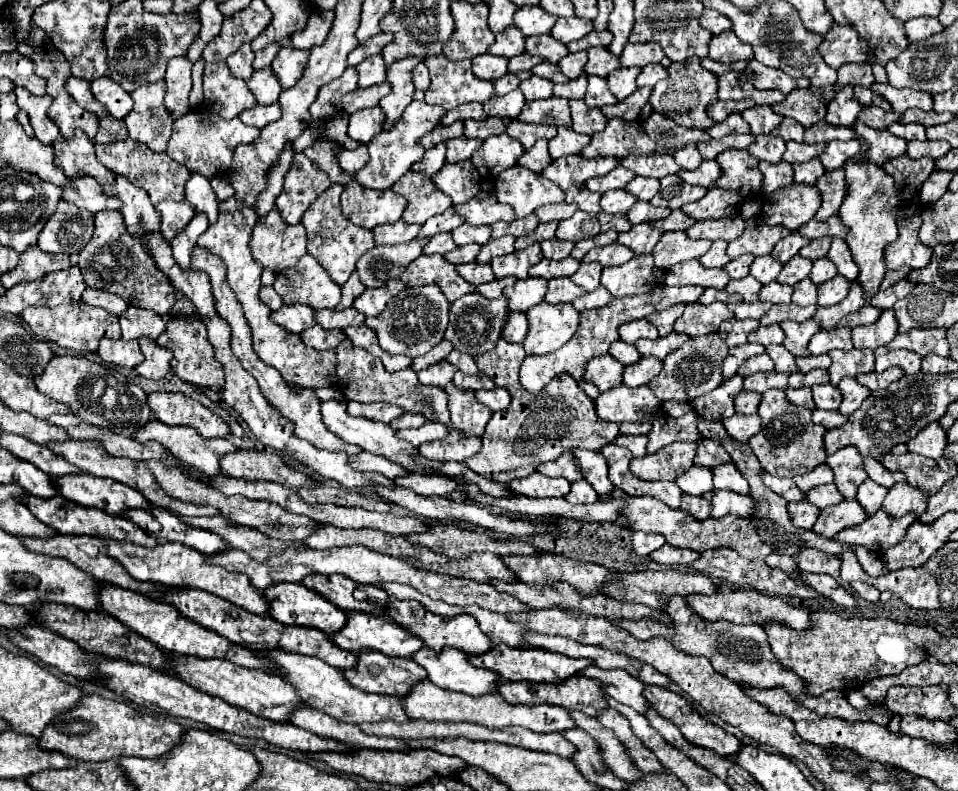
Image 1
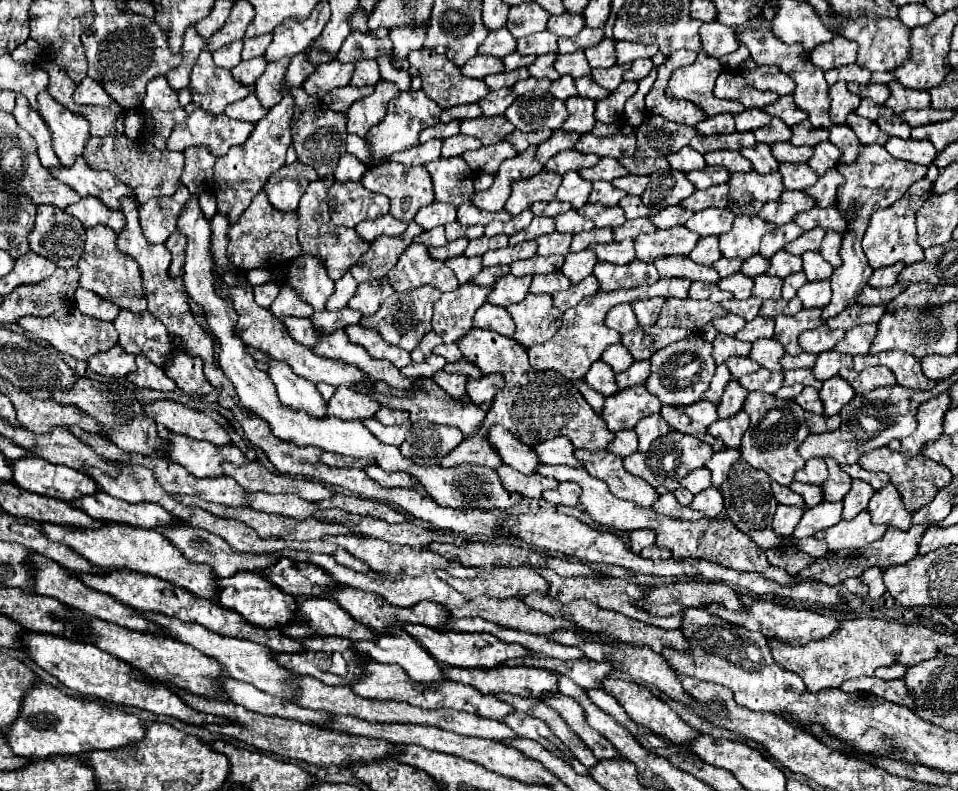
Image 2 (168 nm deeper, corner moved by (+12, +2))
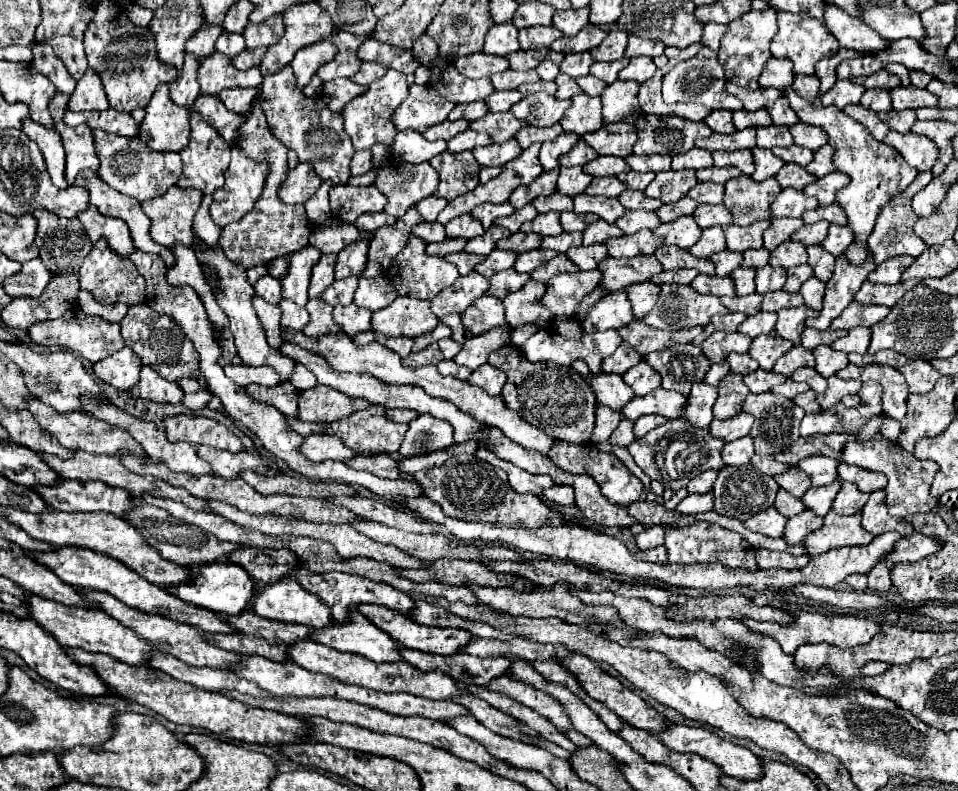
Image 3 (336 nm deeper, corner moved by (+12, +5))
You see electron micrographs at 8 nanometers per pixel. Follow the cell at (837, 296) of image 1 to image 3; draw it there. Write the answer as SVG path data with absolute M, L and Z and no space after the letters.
M818 278L806 280L806 284L802 284L802 288L800 288L800 294L804 296L804 302L808 308L820 310L822 300L824 300L824 282Z

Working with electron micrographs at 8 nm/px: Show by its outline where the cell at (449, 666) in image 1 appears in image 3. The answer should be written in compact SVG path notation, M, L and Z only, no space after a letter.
M352 612L346 624L330 624L330 628L314 630L312 640L336 648L338 652L354 652L366 656L374 662L400 660L398 642L376 628L360 612Z

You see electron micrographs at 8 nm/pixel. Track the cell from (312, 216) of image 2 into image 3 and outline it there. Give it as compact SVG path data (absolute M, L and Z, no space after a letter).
M358 240L350 246L346 246L340 254L338 254L338 262L336 262L336 278L350 278L356 276L360 278L364 268L366 268L366 260L368 260L368 240Z

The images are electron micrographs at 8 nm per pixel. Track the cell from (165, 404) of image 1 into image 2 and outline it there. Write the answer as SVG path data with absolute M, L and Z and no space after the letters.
M156 399L144 405L144 413L154 419L158 425L164 425L172 433L186 435L192 439L204 439L214 445L230 443L230 435L224 427L220 427L212 417L200 413L192 407L186 407L176 401Z

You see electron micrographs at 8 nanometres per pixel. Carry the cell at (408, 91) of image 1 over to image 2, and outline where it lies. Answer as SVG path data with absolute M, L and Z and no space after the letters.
M426 25L416 29L390 29L390 39L394 43L394 59L406 59L406 55L414 49L420 49L426 37Z

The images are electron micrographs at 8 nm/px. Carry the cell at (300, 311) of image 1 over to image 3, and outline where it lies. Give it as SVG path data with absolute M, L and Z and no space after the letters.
M310 244L304 246L300 252L288 254L288 276L280 280L282 296L296 302L298 306L306 306L308 302L308 284L310 284L310 270L320 260L322 252L312 248Z

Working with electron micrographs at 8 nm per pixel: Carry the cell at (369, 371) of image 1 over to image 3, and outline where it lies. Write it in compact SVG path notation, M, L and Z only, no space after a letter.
M322 298L316 300L308 300L306 310L310 314L310 322L304 326L304 334L318 338L322 334L330 334L330 332L338 332L338 324L332 320L332 306L324 304Z

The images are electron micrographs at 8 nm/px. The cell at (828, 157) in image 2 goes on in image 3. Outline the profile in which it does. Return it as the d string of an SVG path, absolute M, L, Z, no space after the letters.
M826 144L826 146L822 146L822 148L818 148L816 152L814 152L814 160L806 166L806 170L808 172L812 172L814 176L818 176L818 178L822 178L824 174L830 174L830 172L834 172L836 170L836 166L834 166L834 162L832 162L832 148L830 148L830 144Z

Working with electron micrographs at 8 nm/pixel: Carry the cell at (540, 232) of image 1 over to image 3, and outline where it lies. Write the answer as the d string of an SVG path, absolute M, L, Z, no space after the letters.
M546 212L546 214L538 214L536 220L522 224L520 228L522 232L538 232L542 236L550 236L550 234L562 234L562 226L560 226L560 212Z

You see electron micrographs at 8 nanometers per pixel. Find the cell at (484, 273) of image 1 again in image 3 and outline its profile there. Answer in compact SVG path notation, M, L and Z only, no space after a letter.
M458 252L458 254L448 254L448 256L444 256L444 260L446 260L446 262L452 262L452 264L458 268L460 276L466 276L466 274L470 274L470 272L474 270L474 266L476 266L478 262L484 260L484 256L482 256L482 254Z

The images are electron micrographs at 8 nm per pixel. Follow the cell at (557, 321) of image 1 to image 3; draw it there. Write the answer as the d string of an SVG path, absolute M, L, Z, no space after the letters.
M530 278L518 292L508 294L502 300L506 306L506 322L512 328L524 326L528 322L538 322L540 328L550 328L554 316L544 306L538 304L544 292L546 292L546 284L540 284Z

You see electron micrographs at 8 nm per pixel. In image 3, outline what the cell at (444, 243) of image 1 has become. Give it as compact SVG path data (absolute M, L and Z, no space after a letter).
M422 222L422 224L418 224L416 228L412 228L412 232L414 232L418 238L422 238L426 244L430 244L430 242L440 242L440 240L446 238L444 226L438 224L438 222Z

